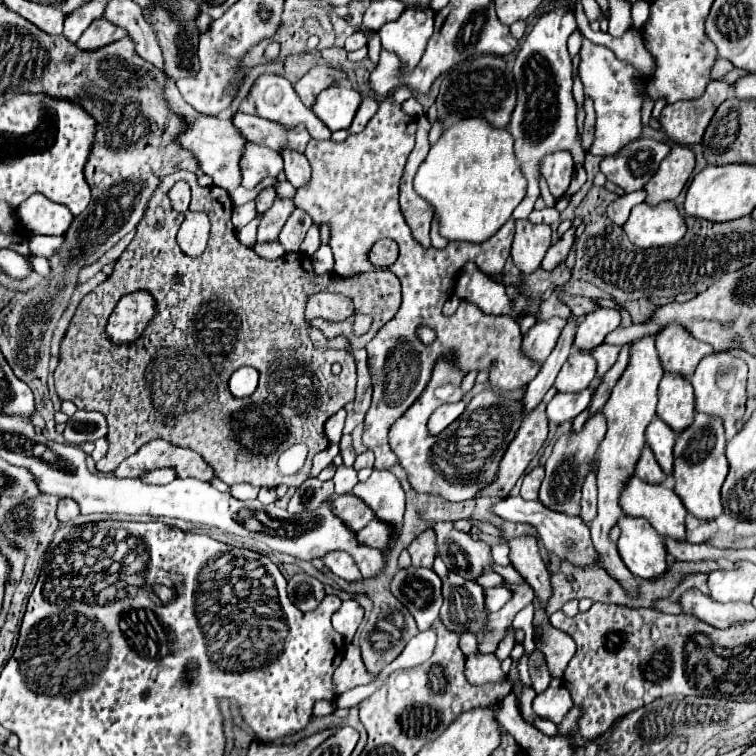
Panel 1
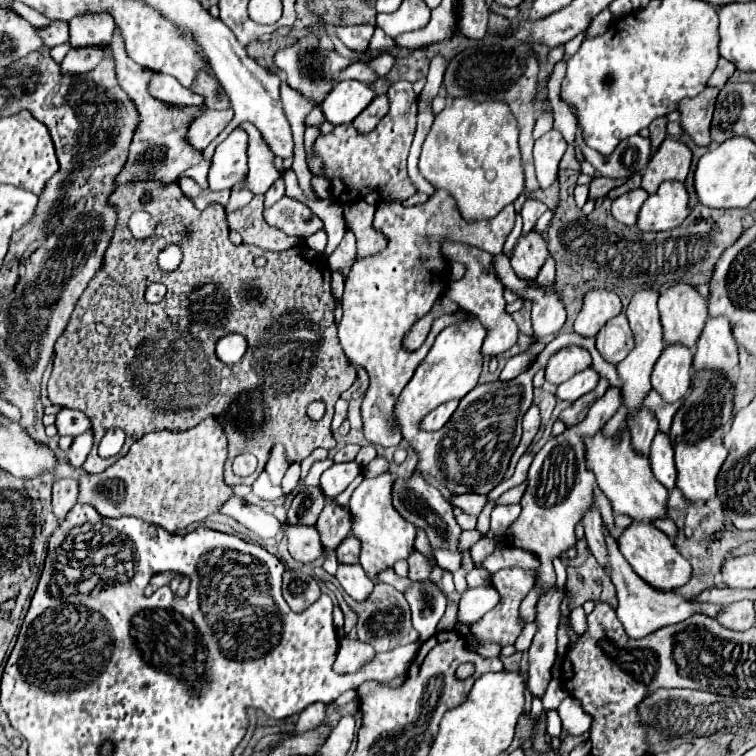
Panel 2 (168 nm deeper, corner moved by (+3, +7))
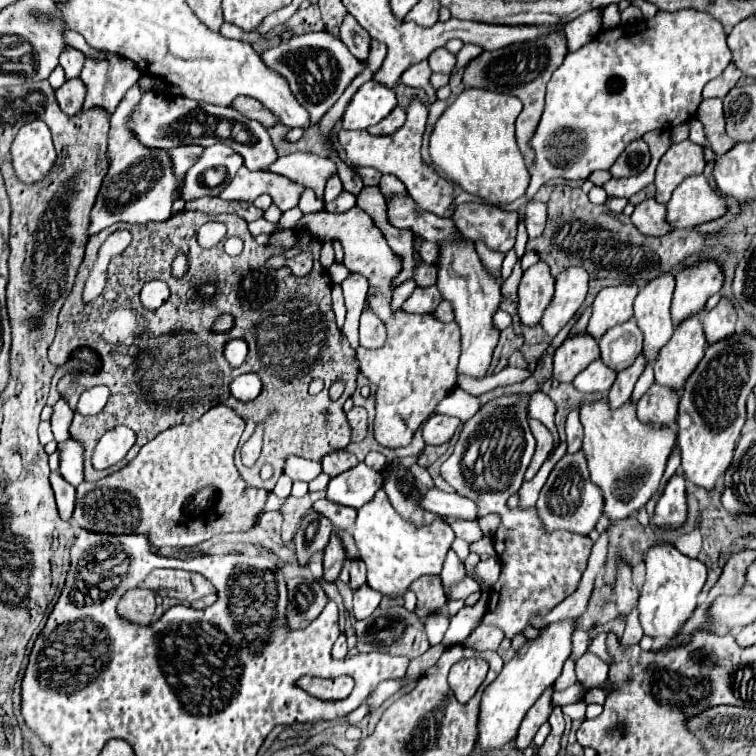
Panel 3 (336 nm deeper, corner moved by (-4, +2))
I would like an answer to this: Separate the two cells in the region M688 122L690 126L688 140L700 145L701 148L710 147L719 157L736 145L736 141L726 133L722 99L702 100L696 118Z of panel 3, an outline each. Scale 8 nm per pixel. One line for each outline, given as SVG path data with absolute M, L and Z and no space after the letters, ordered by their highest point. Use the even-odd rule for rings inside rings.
M722 99L702 100L698 107L696 118L703 125L710 148L713 149L716 155L723 156L727 151L733 149L736 141L726 133Z
M697 118L691 119L689 122L690 134L688 140L693 141L701 148L710 147L709 140L705 136L704 127Z

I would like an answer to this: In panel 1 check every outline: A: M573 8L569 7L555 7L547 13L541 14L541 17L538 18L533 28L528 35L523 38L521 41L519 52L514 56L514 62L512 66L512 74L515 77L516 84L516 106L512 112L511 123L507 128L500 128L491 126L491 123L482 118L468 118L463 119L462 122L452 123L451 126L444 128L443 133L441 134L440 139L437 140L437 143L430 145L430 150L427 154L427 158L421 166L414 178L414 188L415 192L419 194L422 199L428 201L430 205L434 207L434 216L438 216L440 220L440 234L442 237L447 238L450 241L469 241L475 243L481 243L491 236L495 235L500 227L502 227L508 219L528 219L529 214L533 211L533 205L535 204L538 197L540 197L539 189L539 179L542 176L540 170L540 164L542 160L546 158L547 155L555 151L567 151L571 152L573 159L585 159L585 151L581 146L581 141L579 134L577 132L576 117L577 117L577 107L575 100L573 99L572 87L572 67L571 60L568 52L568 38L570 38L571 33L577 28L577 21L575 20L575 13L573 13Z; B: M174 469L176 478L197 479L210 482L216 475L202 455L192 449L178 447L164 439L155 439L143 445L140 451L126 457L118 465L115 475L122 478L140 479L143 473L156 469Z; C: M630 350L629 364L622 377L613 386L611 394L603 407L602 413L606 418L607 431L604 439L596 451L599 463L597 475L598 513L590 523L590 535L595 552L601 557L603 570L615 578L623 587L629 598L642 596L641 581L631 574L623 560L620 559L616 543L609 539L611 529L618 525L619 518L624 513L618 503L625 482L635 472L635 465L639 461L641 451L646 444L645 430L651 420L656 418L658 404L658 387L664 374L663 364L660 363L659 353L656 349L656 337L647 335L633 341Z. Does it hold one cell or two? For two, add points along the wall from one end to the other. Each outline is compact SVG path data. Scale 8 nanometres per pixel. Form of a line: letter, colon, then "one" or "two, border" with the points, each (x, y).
A: two, border (507, 128), (513, 137), (514, 152), (526, 179), (524, 196), (514, 207), (512, 217)
B: one
C: one

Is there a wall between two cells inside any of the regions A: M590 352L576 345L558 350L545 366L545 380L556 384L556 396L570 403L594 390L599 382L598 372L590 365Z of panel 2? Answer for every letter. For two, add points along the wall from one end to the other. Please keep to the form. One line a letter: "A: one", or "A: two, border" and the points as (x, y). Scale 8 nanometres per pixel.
A: two, border (590, 366), (574, 373), (557, 385)

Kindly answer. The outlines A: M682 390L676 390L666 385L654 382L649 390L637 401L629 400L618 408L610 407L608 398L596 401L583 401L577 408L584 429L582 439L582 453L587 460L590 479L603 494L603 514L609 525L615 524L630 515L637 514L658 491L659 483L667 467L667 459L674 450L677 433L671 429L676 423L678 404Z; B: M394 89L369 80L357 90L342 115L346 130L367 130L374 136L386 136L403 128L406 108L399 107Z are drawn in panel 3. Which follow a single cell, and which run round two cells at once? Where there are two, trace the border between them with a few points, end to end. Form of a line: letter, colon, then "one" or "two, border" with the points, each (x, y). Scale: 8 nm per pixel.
A: two, border (636, 404), (636, 415), (643, 422), (655, 425), (667, 424), (670, 426)
B: two, border (397, 106), (377, 124), (373, 124), (365, 129)

